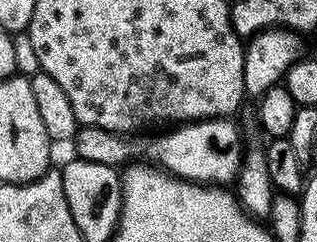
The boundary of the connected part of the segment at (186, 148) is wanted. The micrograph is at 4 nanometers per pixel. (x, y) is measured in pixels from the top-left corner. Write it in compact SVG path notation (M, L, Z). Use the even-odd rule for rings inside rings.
M231 119L214 121L192 121L186 125L168 128L160 132L152 141L143 142L139 139L132 147L126 136L110 133L104 129L80 128L73 138L73 146L78 160L105 163L106 165L122 166L132 158L146 158L158 168L182 177L184 181L214 183L220 187L234 182L239 176L239 164L243 161L244 146L239 146L239 129ZM131 153L135 157L131 157ZM147 156L147 157L143 157ZM123 161L123 162L122 162Z

